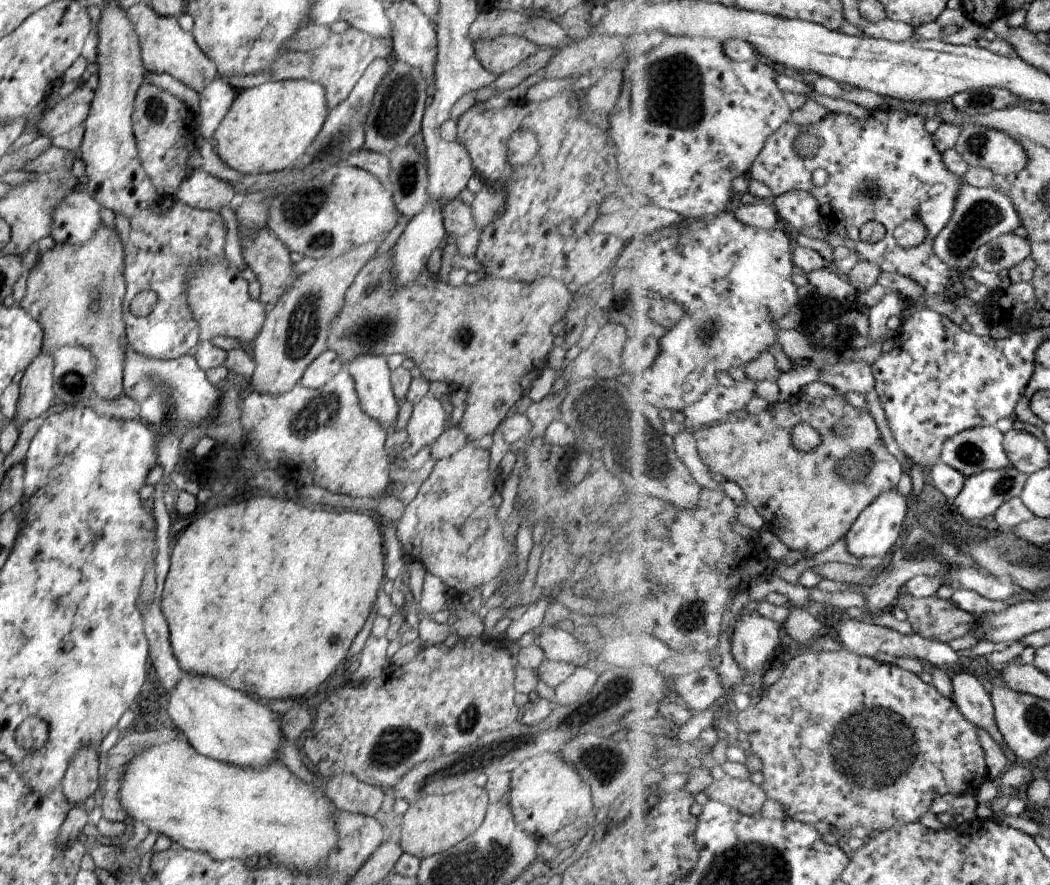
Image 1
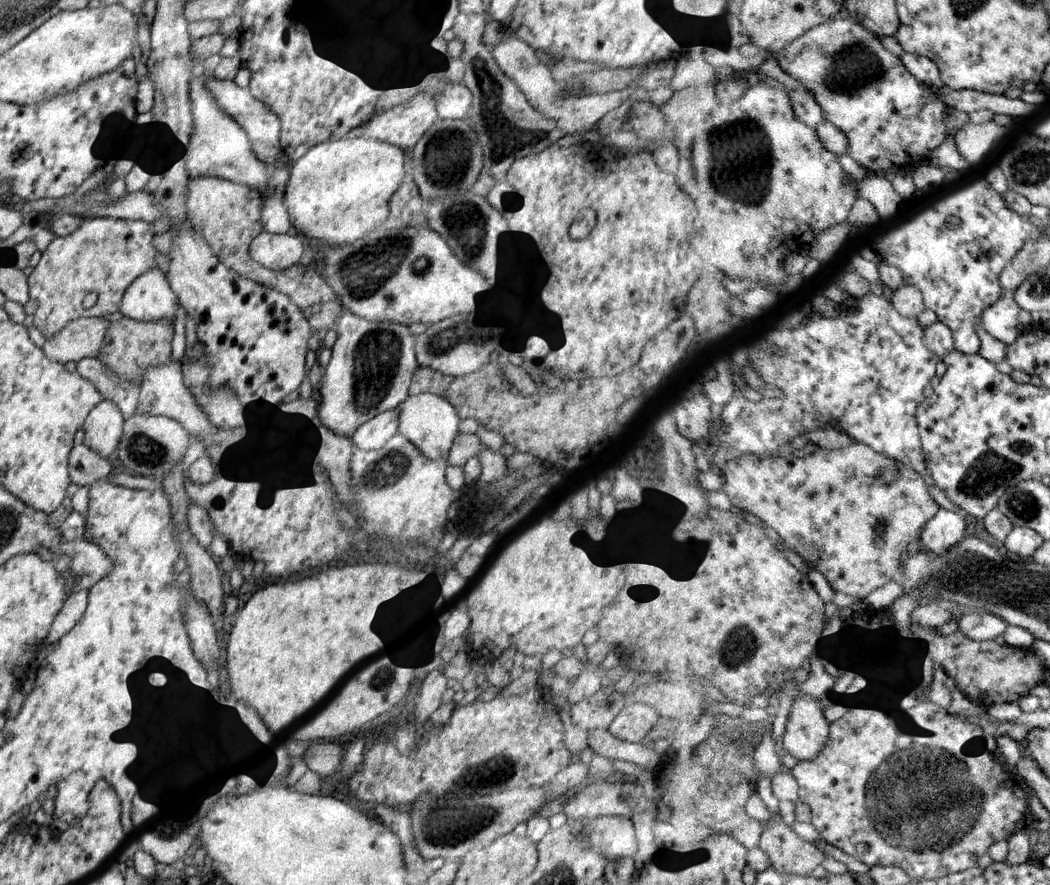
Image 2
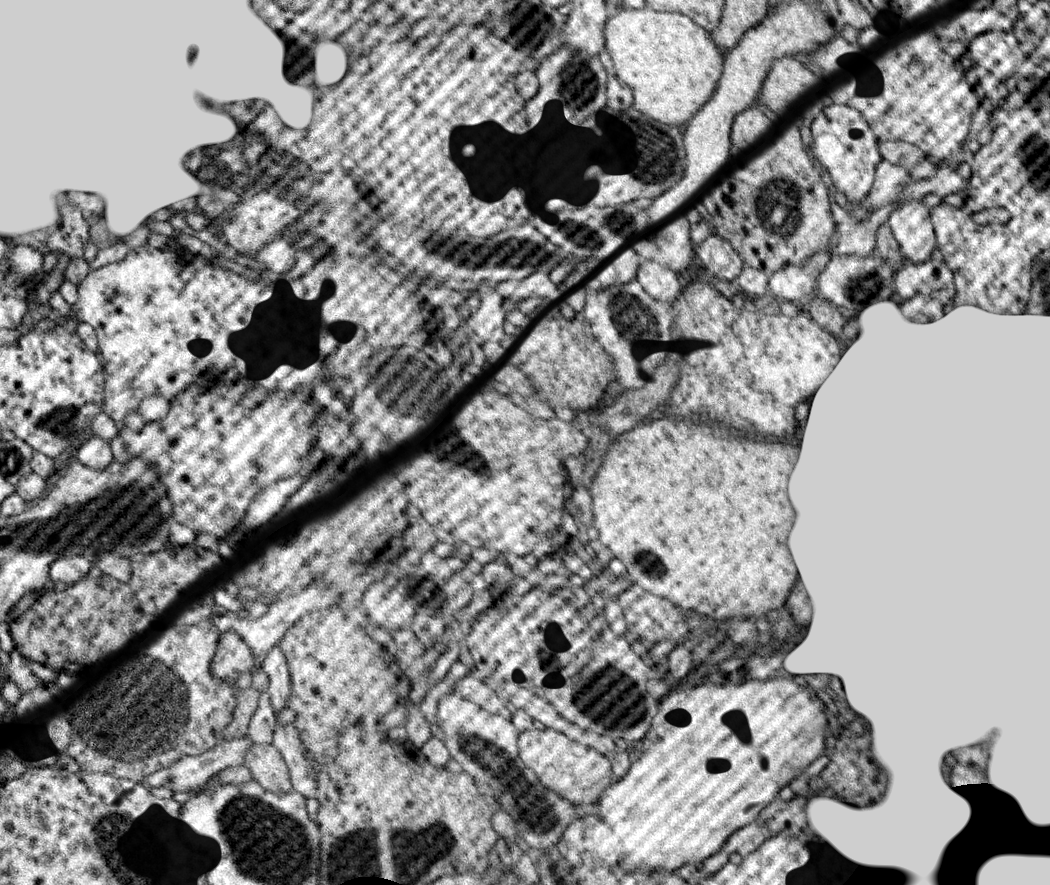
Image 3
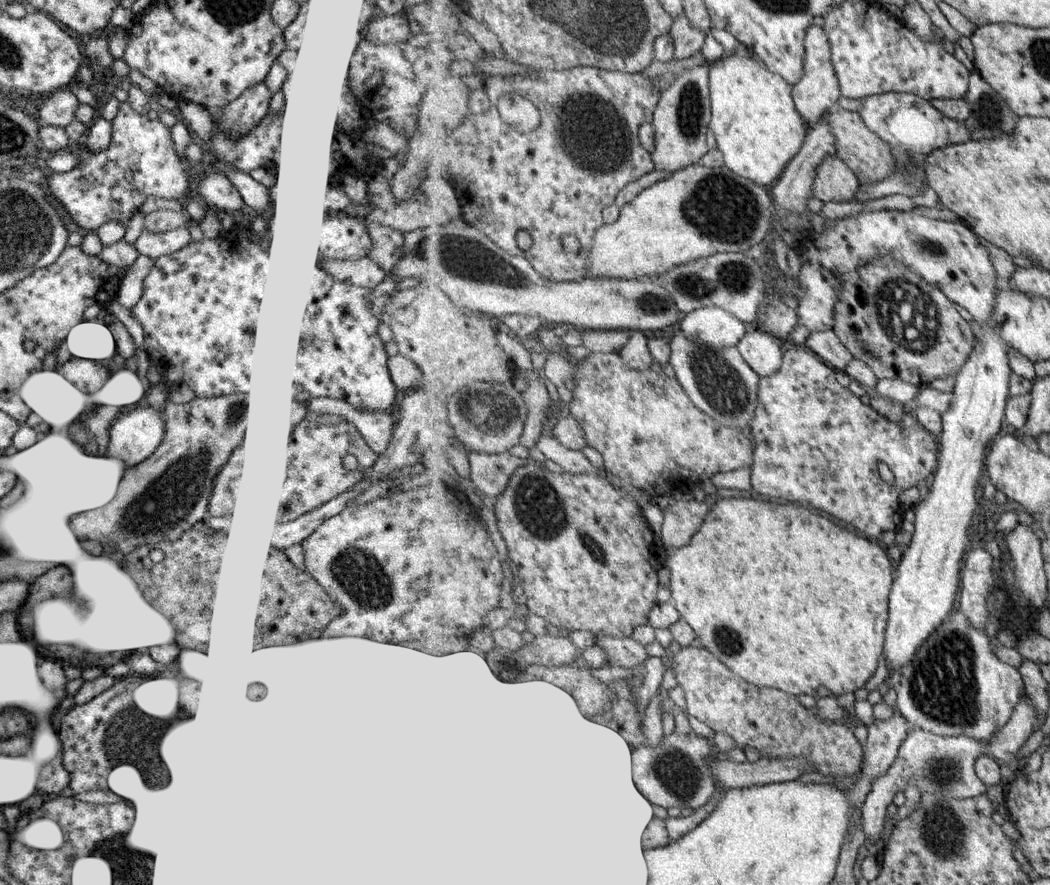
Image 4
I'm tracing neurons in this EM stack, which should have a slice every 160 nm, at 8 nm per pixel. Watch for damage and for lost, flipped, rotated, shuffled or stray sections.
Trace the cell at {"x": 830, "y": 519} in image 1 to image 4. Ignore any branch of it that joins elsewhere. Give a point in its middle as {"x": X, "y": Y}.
{"x": 308, "y": 471}

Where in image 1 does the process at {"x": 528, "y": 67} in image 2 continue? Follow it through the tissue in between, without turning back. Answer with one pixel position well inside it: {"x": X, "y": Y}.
{"x": 498, "y": 54}

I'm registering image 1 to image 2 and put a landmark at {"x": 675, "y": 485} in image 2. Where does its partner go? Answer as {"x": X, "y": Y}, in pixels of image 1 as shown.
{"x": 640, "y": 452}

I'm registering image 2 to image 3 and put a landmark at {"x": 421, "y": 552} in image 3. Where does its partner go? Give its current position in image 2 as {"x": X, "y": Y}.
{"x": 604, "y": 666}

